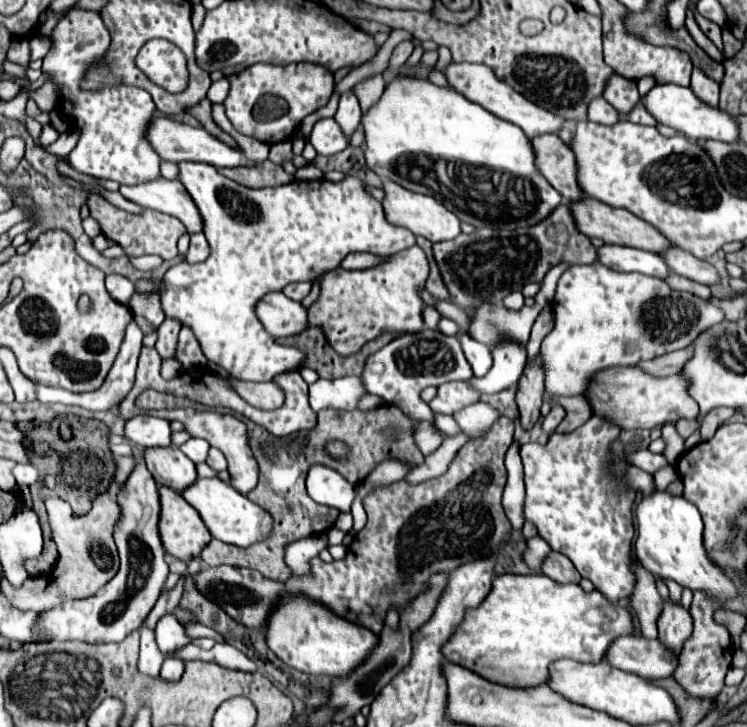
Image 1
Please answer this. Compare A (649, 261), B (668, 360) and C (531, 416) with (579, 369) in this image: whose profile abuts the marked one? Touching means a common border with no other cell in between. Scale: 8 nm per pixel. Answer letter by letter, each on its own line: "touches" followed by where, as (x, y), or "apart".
A: touches (628, 272)
B: touches (661, 354)
C: touches (545, 375)

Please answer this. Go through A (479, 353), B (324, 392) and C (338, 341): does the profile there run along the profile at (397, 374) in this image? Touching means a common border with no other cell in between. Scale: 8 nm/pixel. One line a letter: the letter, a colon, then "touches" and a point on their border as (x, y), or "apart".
A: touches (465, 356)
B: touches (364, 385)
C: touches (418, 330)

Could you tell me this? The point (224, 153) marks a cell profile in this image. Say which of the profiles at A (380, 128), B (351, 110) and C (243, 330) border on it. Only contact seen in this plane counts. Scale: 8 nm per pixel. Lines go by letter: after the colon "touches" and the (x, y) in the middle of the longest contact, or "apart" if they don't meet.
A: apart
B: apart
C: touches (199, 162)

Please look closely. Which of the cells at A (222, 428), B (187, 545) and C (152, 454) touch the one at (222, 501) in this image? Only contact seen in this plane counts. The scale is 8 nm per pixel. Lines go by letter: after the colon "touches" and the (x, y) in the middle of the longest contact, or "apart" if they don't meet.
A: touches (236, 489)
B: touches (198, 514)
C: touches (188, 485)

